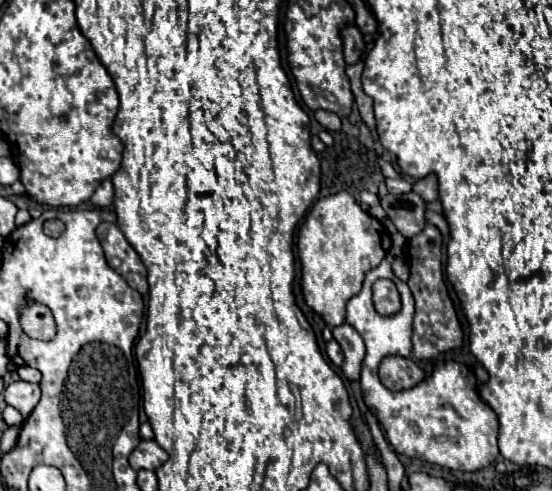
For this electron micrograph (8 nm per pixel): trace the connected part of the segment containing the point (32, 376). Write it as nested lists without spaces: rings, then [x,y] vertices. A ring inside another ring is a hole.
[[[18,367],[18,375],[20,375],[20,379],[30,381],[30,383],[40,383],[40,379],[42,379],[42,373],[34,367]]]

